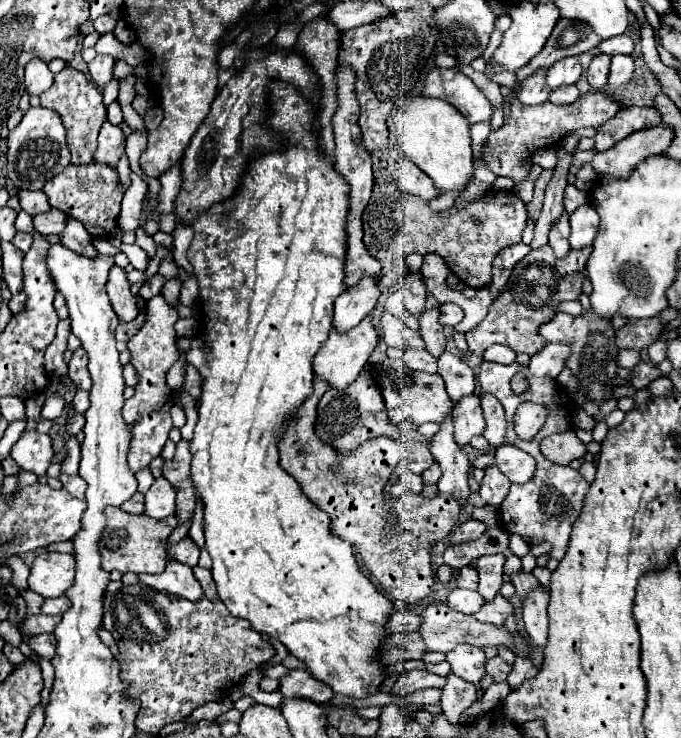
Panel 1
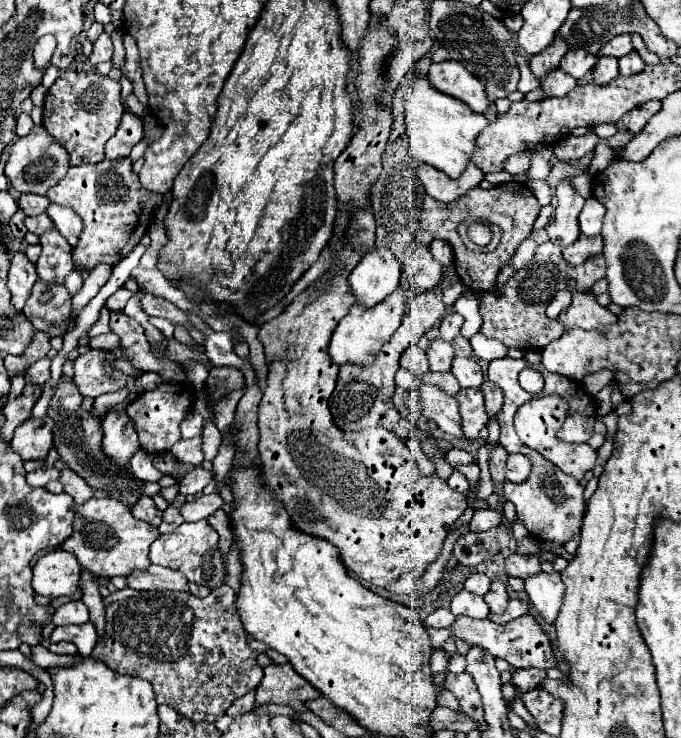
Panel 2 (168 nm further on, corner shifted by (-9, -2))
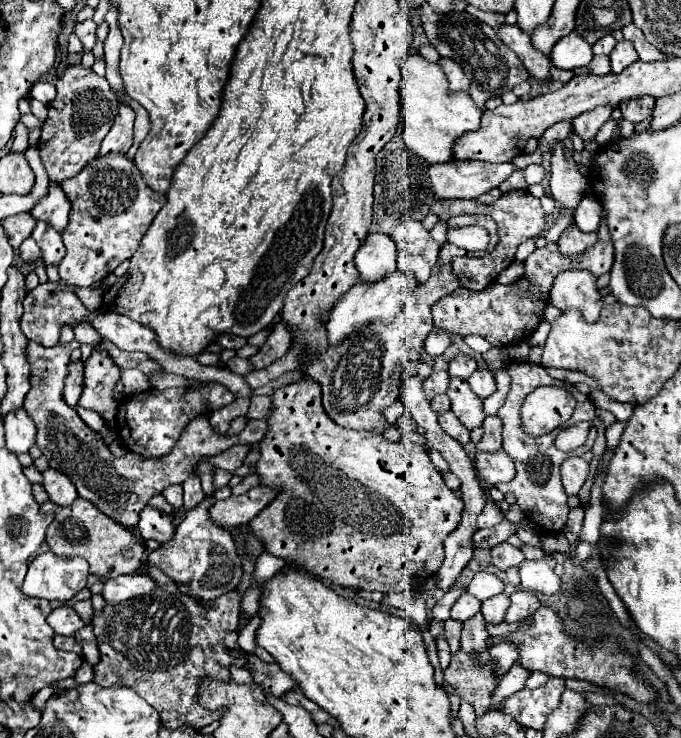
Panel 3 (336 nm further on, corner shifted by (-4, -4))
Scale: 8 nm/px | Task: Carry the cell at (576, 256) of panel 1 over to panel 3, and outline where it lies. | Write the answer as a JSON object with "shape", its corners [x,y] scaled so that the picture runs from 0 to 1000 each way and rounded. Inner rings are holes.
{"shape":[[[840,304],[840,306],[834,306],[831,314],[822,320],[822,325],[819,325],[819,339],[822,339],[828,347],[840,350],[840,347],[849,347],[849,344],[860,341],[866,333],[875,331],[875,325],[878,325],[875,317],[858,317],[858,314],[852,314],[852,312],[846,309],[846,304]]]}

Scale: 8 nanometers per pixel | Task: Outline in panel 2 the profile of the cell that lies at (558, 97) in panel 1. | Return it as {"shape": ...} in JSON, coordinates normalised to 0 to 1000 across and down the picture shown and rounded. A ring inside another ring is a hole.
{"shape":[[[824,92],[812,95],[812,100],[806,100],[806,106],[800,106],[800,111],[794,111],[794,119],[803,130],[830,130],[836,122],[841,122],[847,117],[844,106],[836,106],[836,100],[830,100]]]}

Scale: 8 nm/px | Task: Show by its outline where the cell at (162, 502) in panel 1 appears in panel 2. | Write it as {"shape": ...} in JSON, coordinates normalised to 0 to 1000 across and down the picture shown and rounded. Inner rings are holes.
{"shape":[[[322,669],[292,672],[266,688],[266,699],[272,702],[272,707],[289,707],[289,705],[313,699],[325,686],[327,686],[327,675]]]}

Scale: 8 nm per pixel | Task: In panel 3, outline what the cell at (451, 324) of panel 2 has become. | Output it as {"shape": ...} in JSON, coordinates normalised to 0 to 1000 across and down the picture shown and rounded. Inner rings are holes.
{"shape":[[[649,444],[643,447],[634,447],[623,463],[623,474],[631,480],[631,482],[646,482],[652,480],[652,474],[661,469],[661,453],[652,450]]]}

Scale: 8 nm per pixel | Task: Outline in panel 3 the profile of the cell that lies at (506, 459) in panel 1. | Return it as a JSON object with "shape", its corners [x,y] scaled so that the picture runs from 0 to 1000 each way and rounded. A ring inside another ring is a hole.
{"shape":[[[734,610],[734,612],[699,612],[699,626],[696,626],[705,637],[705,642],[714,648],[714,653],[720,653],[722,659],[734,656],[734,653],[749,653],[758,642],[755,626],[752,621]]]}

